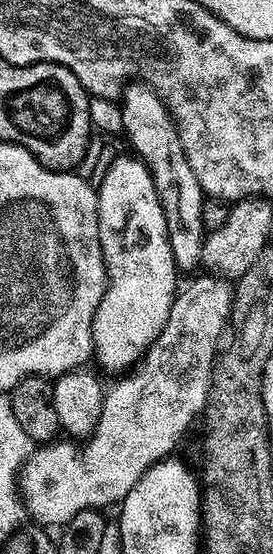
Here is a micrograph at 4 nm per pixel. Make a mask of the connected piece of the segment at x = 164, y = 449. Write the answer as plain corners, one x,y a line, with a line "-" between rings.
212,273
204,274
198,274
198,279
174,299
167,325
145,352
145,357
135,373
118,378
121,380
113,388
110,386
106,390
101,419
87,442
78,445
73,441
54,441
38,446
30,454
19,476
19,490
28,514
32,518
34,515
38,524
64,525
71,521
71,517
75,517
75,513
106,509
105,507
111,506
112,503
113,506
120,504
121,500
127,497
127,493
131,493
131,485
135,485
135,481
139,481
139,477
143,477
143,473
147,473
147,469
151,469
160,459
170,458
176,452
173,450
180,445
189,426
196,419
198,422
207,405
207,397
213,384
213,365
226,338
225,330
229,327
229,319
234,318
235,296
235,287
230,280

